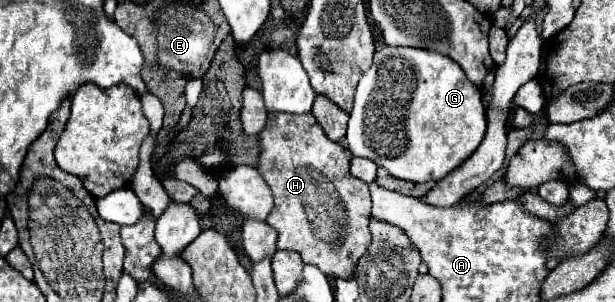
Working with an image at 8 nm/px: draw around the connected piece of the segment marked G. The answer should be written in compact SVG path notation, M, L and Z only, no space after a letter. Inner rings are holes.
M383 46L375 52L373 64L361 76L355 92L355 104L347 126L347 148L353 156L369 158L385 168L391 176L407 182L439 182L461 162L465 162L481 144L487 118L481 92L471 84L457 62L451 58L421 50L421 48L389 48Z

